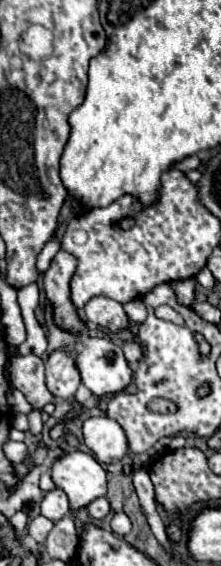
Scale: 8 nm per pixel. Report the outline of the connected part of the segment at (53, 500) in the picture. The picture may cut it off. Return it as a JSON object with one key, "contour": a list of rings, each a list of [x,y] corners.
{"contour":[[[59,488],[51,490],[45,494],[43,502],[41,502],[41,514],[45,518],[49,518],[51,522],[61,520],[65,514],[69,512],[69,502],[67,502],[67,494]]]}

